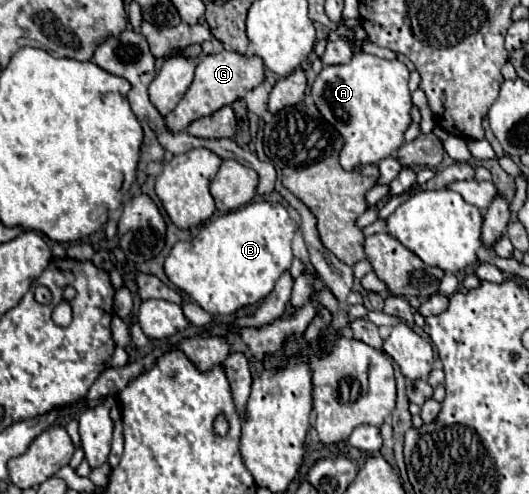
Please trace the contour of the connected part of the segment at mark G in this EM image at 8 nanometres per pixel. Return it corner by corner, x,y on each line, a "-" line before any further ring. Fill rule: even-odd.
220,51
212,55
204,55
198,61
198,71
186,95
180,99
176,109
166,115
166,123
170,131
184,131
190,121
212,115
224,105
232,105
236,99
242,99
248,91
258,87
264,81
264,61
256,55
246,57
236,51

